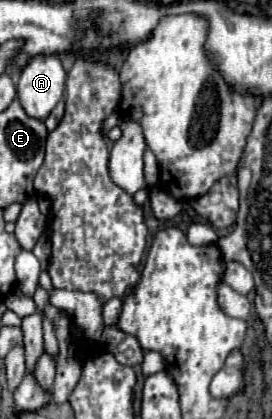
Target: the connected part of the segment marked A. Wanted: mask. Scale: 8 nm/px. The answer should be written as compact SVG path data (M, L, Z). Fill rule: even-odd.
M37 56L29 60L17 82L17 98L27 116L45 120L63 98L65 70L59 56Z

